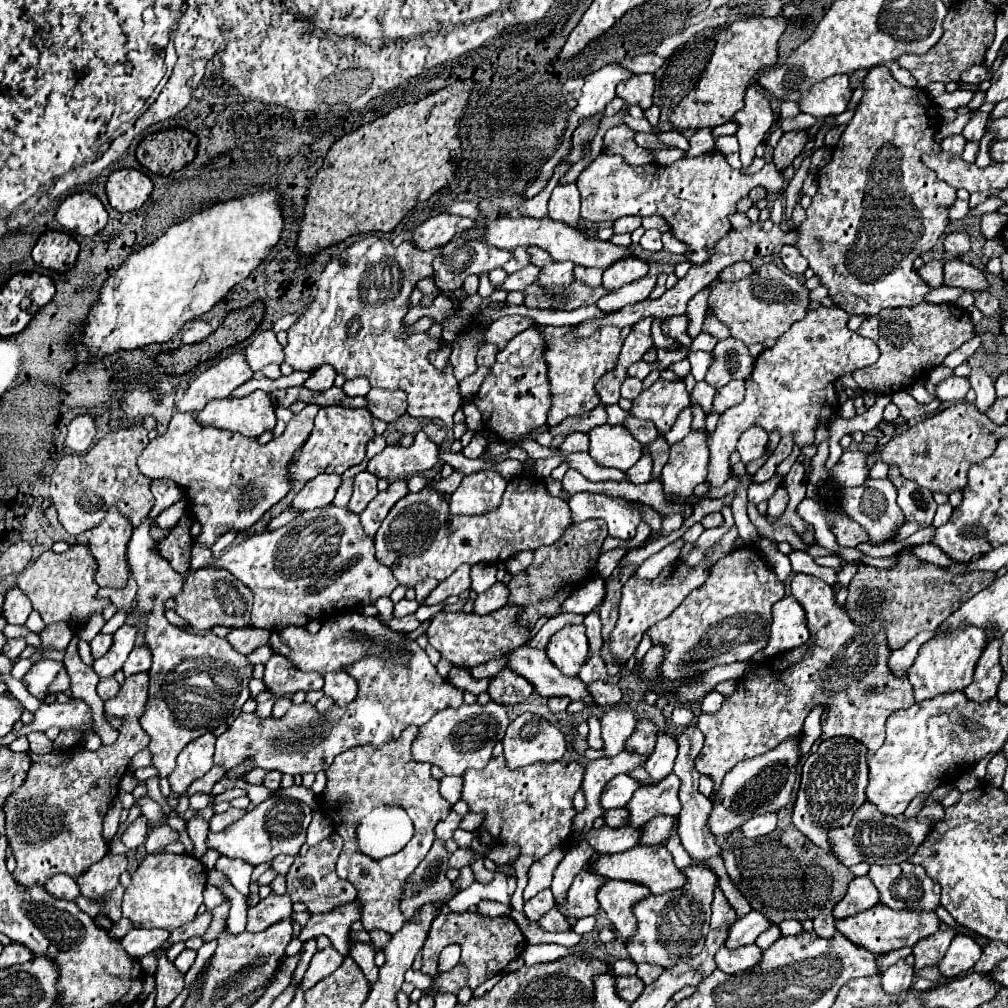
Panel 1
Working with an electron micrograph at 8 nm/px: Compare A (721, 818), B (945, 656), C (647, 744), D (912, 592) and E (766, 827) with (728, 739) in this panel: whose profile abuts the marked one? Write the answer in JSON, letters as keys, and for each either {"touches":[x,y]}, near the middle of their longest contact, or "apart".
{"A":{"touches":[755,755]},"B":{"touches":[912,688]},"C":"apart","D":{"touches":[868,622]},"E":"apart"}

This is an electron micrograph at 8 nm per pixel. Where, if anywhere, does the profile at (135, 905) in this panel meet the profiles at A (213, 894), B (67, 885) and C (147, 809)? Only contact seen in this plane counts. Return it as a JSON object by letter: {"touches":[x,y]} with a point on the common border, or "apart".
{"A":{"touches":[202,893]},"B":"apart","C":"apart"}

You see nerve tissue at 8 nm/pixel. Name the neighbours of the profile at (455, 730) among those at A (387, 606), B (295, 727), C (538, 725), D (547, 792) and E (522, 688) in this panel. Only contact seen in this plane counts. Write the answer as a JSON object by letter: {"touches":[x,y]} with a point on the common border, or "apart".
{"A":"apart","B":{"touches":[441,710]},"C":{"touches":[505,730]},"D":{"touches":[477,768]},"E":{"touches":[497,702]}}

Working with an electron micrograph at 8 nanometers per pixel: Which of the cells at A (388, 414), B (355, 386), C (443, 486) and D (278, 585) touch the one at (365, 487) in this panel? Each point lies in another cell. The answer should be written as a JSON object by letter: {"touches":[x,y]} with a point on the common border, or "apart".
{"A":"apart","B":"apart","C":"apart","D":{"touches":[352,511]}}

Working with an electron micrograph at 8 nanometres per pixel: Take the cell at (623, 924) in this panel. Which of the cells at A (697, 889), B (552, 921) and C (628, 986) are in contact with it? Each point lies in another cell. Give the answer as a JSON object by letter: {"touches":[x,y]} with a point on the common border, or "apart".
{"A":{"touches":[636,917]},"B":"apart","C":"apart"}

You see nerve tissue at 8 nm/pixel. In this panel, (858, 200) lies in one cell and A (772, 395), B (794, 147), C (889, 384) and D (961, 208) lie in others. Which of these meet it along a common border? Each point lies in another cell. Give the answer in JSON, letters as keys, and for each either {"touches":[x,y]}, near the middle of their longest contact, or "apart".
{"A":{"touches":[842,308]},"B":"apart","C":{"touches":[897,306]},"D":{"touches":[949,210]}}

